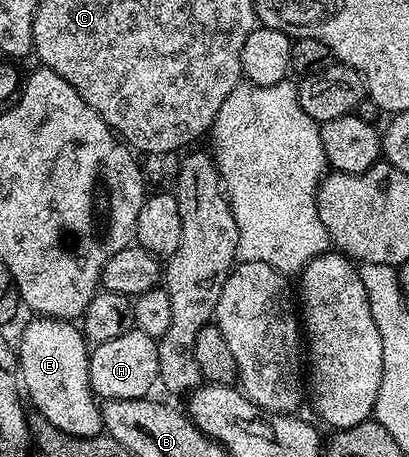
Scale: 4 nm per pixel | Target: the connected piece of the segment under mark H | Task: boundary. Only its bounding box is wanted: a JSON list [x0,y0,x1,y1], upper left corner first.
[89,331,159,400]

